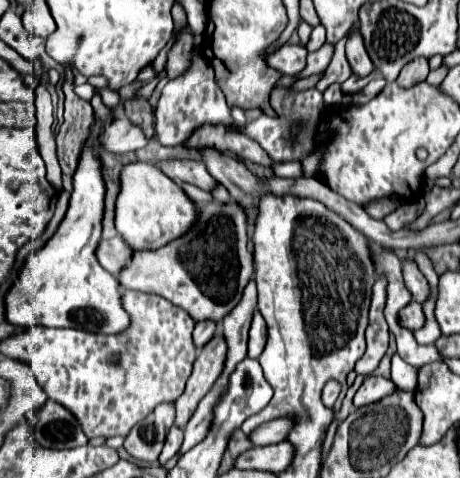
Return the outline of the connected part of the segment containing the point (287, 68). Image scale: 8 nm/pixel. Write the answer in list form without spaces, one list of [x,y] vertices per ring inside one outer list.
[[[284,44],[280,50],[270,54],[266,58],[266,64],[280,74],[286,76],[296,76],[304,66],[306,66],[306,48],[304,46],[294,46],[294,44]]]

